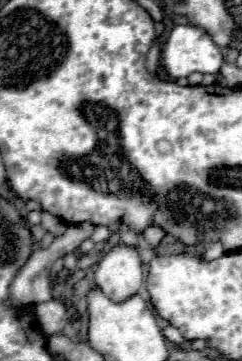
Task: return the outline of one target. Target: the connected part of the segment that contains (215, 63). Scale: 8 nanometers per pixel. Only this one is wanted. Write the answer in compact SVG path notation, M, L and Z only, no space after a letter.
M175 25L163 49L163 63L173 79L189 77L193 71L217 73L223 61L223 51L211 35L193 25Z

